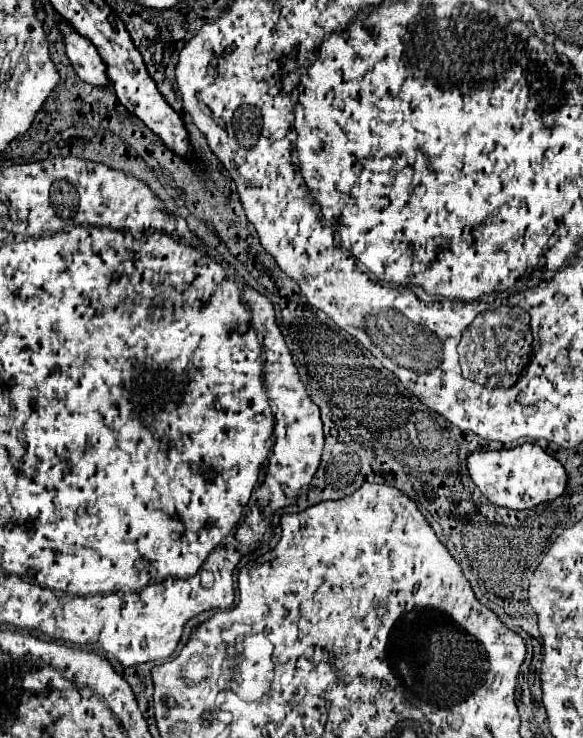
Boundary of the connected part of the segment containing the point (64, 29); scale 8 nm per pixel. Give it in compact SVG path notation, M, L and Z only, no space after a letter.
M65 19L63 21L57 21L57 27L59 27L59 33L63 35L63 43L65 43L65 53L75 69L75 73L91 83L91 85L107 85L109 79L107 79L107 73L105 73L105 63L101 61L97 49L93 47L93 43L89 43L87 39L83 39L71 23L67 23Z

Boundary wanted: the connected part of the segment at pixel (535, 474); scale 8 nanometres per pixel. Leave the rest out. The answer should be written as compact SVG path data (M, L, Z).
M525 443L515 449L503 449L503 451L471 453L467 459L467 469L475 485L493 505L515 511L533 509L541 503L555 501L567 491L565 467L553 455L547 455L539 445L533 443Z

